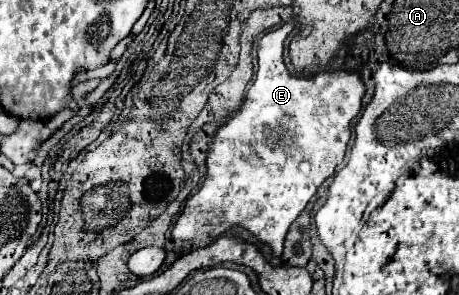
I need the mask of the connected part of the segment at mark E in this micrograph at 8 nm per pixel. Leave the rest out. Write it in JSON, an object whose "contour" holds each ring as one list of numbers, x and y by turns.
{"contour":[[295,21,281,25,275,31,269,31,259,41,259,71,245,95,241,111,231,117,225,125,217,129,213,141,207,149,207,171,203,183,179,215,173,225,173,241,193,241,197,245,207,245,217,237,225,235,231,227,247,229,257,241,269,245,273,257,281,259,285,235,291,223,305,209,309,199,315,195,319,185,335,173,335,167,345,157,345,147,351,137,351,121,359,115,365,85,357,71,339,67,337,71,323,71,315,77,297,77,293,75,285,61,285,39,295,29]]}

